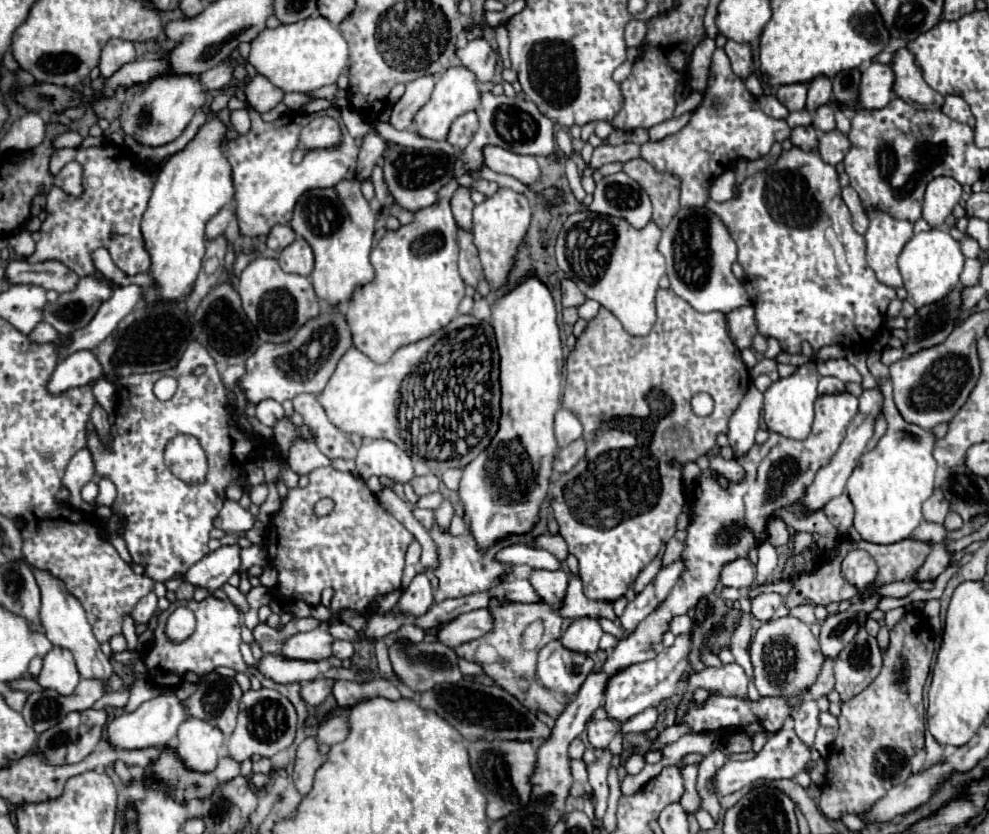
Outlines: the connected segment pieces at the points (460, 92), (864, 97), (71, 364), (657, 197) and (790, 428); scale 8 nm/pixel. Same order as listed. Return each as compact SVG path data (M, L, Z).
M452 66L436 82L432 98L426 102L426 106L422 106L418 110L418 114L414 116L414 124L418 128L418 134L424 138L430 138L430 140L446 140L450 124L460 114L474 110L478 104L480 104L480 92L478 92L478 84L476 84L474 74L464 66Z
M872 62L862 72L862 82L860 82L860 92L858 92L858 102L862 102L860 108L862 110L884 108L890 102L892 82L894 82L892 68L888 64Z
M80 350L78 354L72 354L70 358L58 362L54 374L50 376L50 382L46 384L46 390L58 396L70 388L86 386L90 380L98 380L100 376L102 366L98 364L96 356L88 350Z
M644 158L628 160L624 164L624 174L634 178L650 196L654 208L654 222L666 226L674 214L680 210L680 182L668 172L658 172Z
M808 362L808 364L798 366L798 370L790 374L788 378L776 380L764 392L764 418L770 432L782 434L794 440L804 440L810 434L812 420L814 420L814 402L818 398L818 392L816 392L818 380L820 380L820 374L816 370L816 364Z

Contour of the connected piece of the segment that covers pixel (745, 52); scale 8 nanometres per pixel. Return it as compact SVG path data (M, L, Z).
M728 40L724 46L724 52L730 58L732 70L736 76L746 78L752 70L754 70L754 62L752 62L752 44L738 44L734 40Z

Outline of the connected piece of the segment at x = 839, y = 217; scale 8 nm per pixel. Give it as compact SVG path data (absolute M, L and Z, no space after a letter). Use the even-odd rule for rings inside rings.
M792 146L790 150L784 150L776 164L772 164L770 168L762 170L762 172L756 172L754 176L748 176L742 184L736 184L734 186L734 192L736 196L732 196L730 200L726 202L714 202L712 198L708 198L706 202L706 208L712 210L714 214L718 214L722 218L722 222L728 226L732 238L736 240L738 244L738 262L742 264L744 272L746 272L746 292L750 296L750 300L754 302L754 310L756 310L756 326L758 326L758 332L762 336L774 336L782 350L788 352L788 354L800 354L802 352L802 342L808 342L814 350L822 348L822 346L828 346L828 344L842 344L842 346L860 346L858 350L868 350L868 346L874 344L874 338L878 336L876 330L880 330L882 322L884 322L884 316L886 316L886 308L888 308L888 302L896 298L896 290L878 282L874 270L866 264L866 244L864 244L864 236L856 234L852 230L852 216L850 216L850 210L846 208L842 196L840 196L840 182L838 182L838 174L836 174L836 168L830 166L830 164L824 164L820 160L820 156L816 152L804 152L804 150L798 150L796 146Z

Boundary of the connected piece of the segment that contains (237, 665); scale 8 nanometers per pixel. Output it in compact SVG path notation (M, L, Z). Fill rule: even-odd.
M210 594L202 602L194 602L194 600L174 602L174 604L170 604L168 610L162 612L162 616L158 620L158 626L160 628L154 630L156 640L150 648L150 652L144 656L144 664L148 666L148 672L150 672L152 682L156 686L160 686L160 688L178 686L186 672L196 672L198 676L202 676L202 674L212 672L214 668L220 668L220 666L234 668L236 672L246 670L246 662L242 660L242 654L238 650L238 646L242 642L240 640L240 614L238 614L236 606L230 600L218 600ZM176 606L188 606L196 616L196 630L182 644L170 644L164 636L164 624L166 624L168 616L172 614L172 610Z

